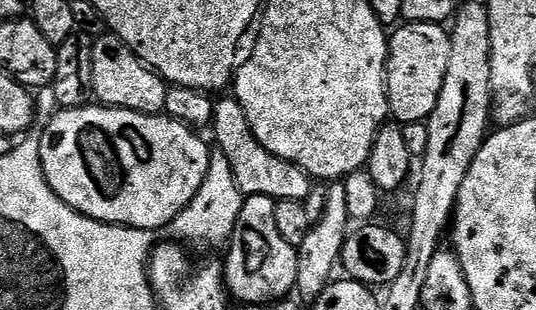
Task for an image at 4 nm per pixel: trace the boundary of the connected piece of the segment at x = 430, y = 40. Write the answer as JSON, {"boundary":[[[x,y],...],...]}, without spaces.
{"boundary":[[[402,23],[389,34],[386,99],[389,116],[395,122],[411,125],[430,120],[432,111],[436,111],[436,99],[440,99],[440,87],[444,87],[444,75],[448,75],[449,54],[450,34],[441,24]]]}

